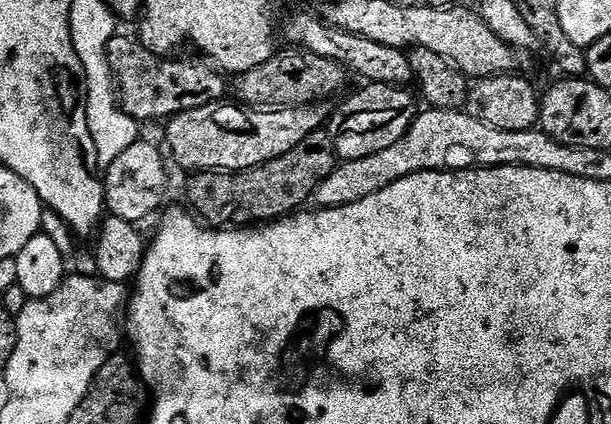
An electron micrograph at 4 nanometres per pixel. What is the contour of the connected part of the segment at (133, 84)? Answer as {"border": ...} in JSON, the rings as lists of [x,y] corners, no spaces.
{"border":[[[116,36],[112,39],[106,49],[106,63],[110,66],[111,76],[114,77],[122,111],[135,118],[138,123],[154,122],[157,118],[169,120],[190,109],[204,108],[205,105],[221,102],[227,97],[227,79],[223,71],[215,68],[209,61],[198,56],[159,56],[145,50],[142,43],[133,37],[130,38]]]}

